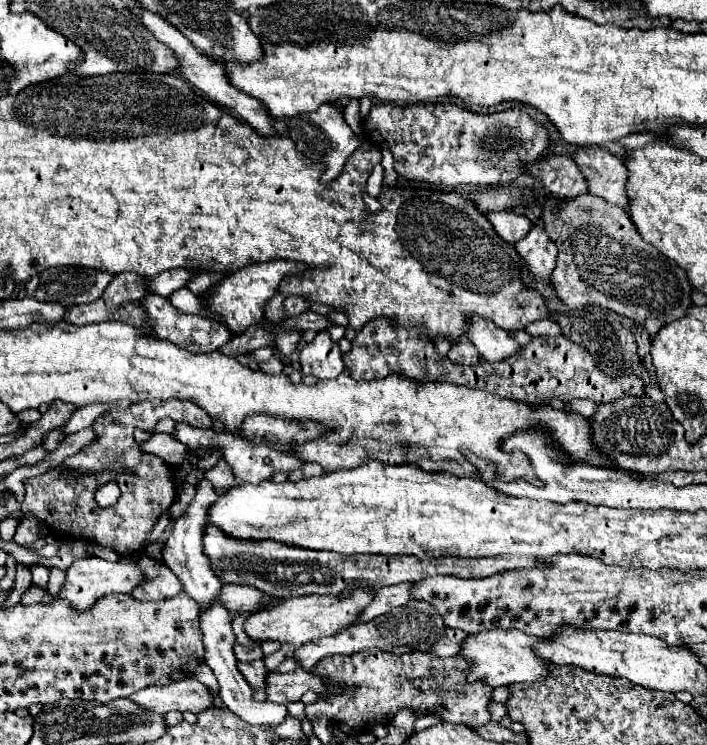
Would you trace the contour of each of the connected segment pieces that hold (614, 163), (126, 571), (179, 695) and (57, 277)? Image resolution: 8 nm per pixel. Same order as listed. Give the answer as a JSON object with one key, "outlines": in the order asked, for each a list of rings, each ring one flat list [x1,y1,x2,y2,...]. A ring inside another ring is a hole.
{"outlines":[[[579,150,573,160,587,178,591,194,607,200,609,204,629,208,629,196,625,190,627,168,619,158,607,150],[609,168,613,168,611,174]],[[81,558,75,560,65,570,65,582,59,590,59,598,71,602,71,606,79,612,89,610,99,598,109,594,127,594,143,580,143,572,139,564,125,564,125,562,107,562,101,558]],[[185,678,167,686,149,686,131,696,141,708,167,714,171,710,199,714,203,710,215,708,215,694,195,678]],[[59,266,39,274,35,298,39,302,59,302,63,306,89,304,101,298,103,290,113,280,113,274,91,268]]]}

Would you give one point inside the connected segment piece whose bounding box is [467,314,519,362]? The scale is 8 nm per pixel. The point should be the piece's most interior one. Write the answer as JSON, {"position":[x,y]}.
{"position":[493,344]}

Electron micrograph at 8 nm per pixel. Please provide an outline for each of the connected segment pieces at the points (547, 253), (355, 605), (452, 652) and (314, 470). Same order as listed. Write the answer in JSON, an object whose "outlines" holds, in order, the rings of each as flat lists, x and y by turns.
{"outlines":[[[533,226,531,232,515,244,515,250,523,258,529,274,535,280,549,280,555,268,557,248,547,238,547,232,541,226]],[[355,590,355,594,351,594,351,598,341,600,335,596,301,596,301,598,287,598,277,602,275,606,271,606,269,610,261,610,257,614,251,614,243,628,245,634,253,640,253,642,267,642,267,640,277,640,281,642,281,650,273,656,265,656,263,662,269,668,269,672,273,672,281,660,285,660,285,656,293,650,297,650,299,646,303,646,305,642,323,638,323,636,331,636,337,634,341,630,345,630,347,626,351,626,357,618,357,614,371,602,371,592,369,590]],[[449,628,445,630,445,634,435,642,431,644,431,648,427,650,429,654,435,654,435,656,457,656,459,652,459,642,465,638,467,634,461,632,461,630,453,630,449,632]],[[307,462,307,464,303,464,303,468,301,470,297,470,297,472,293,472,293,474,289,474,289,480,293,480,293,482,297,482,297,480,303,480,303,478,313,478,313,476,321,476,325,470,319,466,319,464,315,464,315,462]]]}

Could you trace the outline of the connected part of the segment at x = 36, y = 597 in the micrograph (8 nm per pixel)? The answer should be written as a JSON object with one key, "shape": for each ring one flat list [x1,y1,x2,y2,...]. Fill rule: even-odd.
{"shape":[[29,586,29,590,27,590,27,592,23,594,23,598,21,598,21,604,37,604,37,602,43,600,45,594,47,594,47,592,41,590,41,588,37,588,37,586]]}

